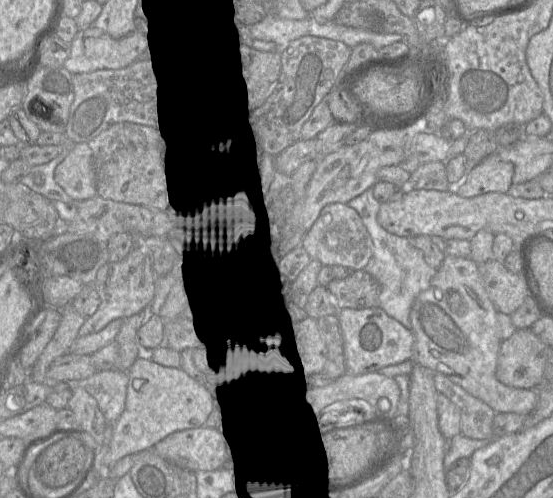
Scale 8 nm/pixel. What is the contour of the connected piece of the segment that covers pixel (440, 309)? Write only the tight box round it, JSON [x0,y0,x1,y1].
[411,255,537,415]

